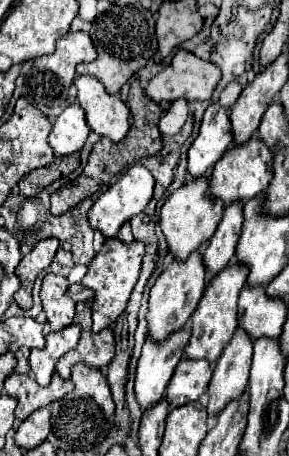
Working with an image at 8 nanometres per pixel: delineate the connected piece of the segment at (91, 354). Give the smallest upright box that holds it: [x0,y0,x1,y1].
[55,303,115,379]

